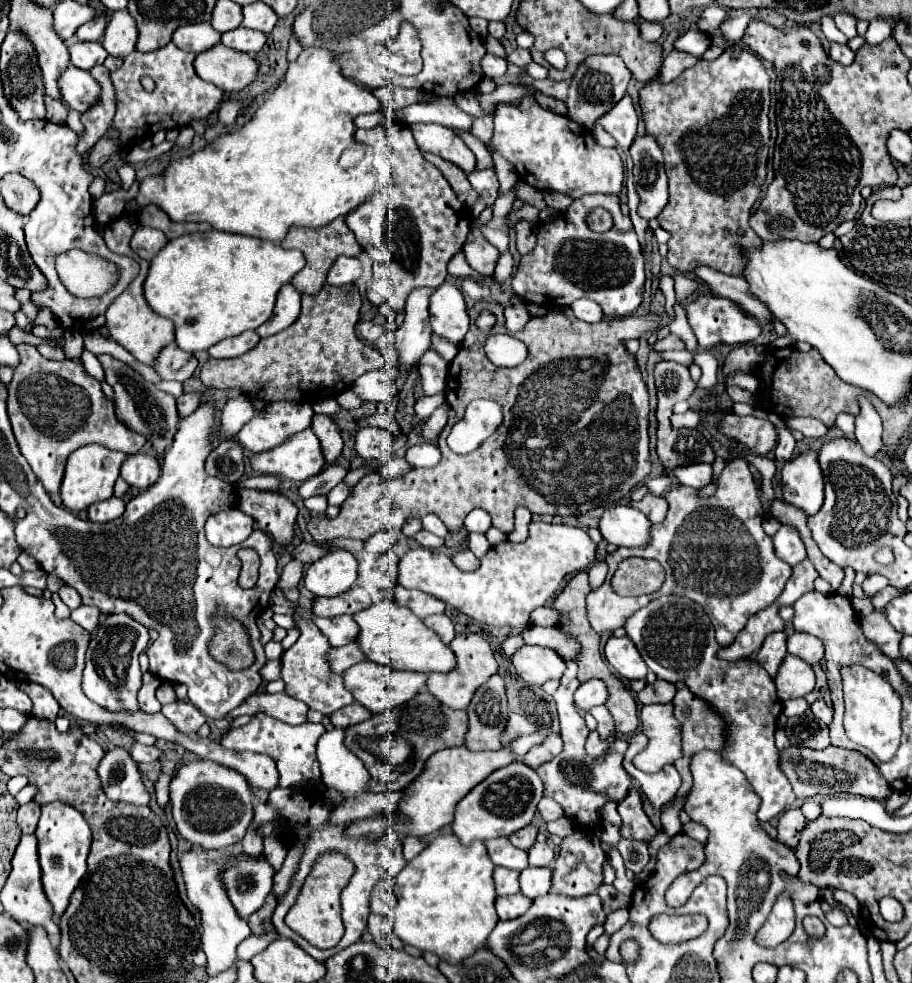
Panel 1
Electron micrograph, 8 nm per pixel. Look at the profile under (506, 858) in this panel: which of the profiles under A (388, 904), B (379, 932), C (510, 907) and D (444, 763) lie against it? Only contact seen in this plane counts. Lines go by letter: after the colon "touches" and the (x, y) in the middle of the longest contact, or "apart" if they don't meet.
A: apart
B: touches (488, 855)
C: apart
D: apart

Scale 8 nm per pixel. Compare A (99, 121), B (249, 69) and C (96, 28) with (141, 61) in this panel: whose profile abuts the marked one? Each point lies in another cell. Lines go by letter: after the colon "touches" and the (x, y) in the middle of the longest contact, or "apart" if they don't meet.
A: touches (114, 100)
B: touches (204, 79)
C: apart

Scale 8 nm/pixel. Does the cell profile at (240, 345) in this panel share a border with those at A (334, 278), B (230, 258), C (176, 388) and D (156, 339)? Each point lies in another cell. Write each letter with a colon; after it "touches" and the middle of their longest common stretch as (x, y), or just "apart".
A: apart
B: touches (230, 337)
C: apart
D: apart

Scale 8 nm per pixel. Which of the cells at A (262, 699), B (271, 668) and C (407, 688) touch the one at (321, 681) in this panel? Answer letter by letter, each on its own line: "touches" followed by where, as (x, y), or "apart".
A: touches (297, 699)
B: touches (280, 669)
C: touches (347, 688)

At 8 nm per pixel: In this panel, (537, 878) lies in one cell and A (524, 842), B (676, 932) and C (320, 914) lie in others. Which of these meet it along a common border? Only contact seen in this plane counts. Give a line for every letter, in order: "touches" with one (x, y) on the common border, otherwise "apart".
A: apart
B: apart
C: apart

